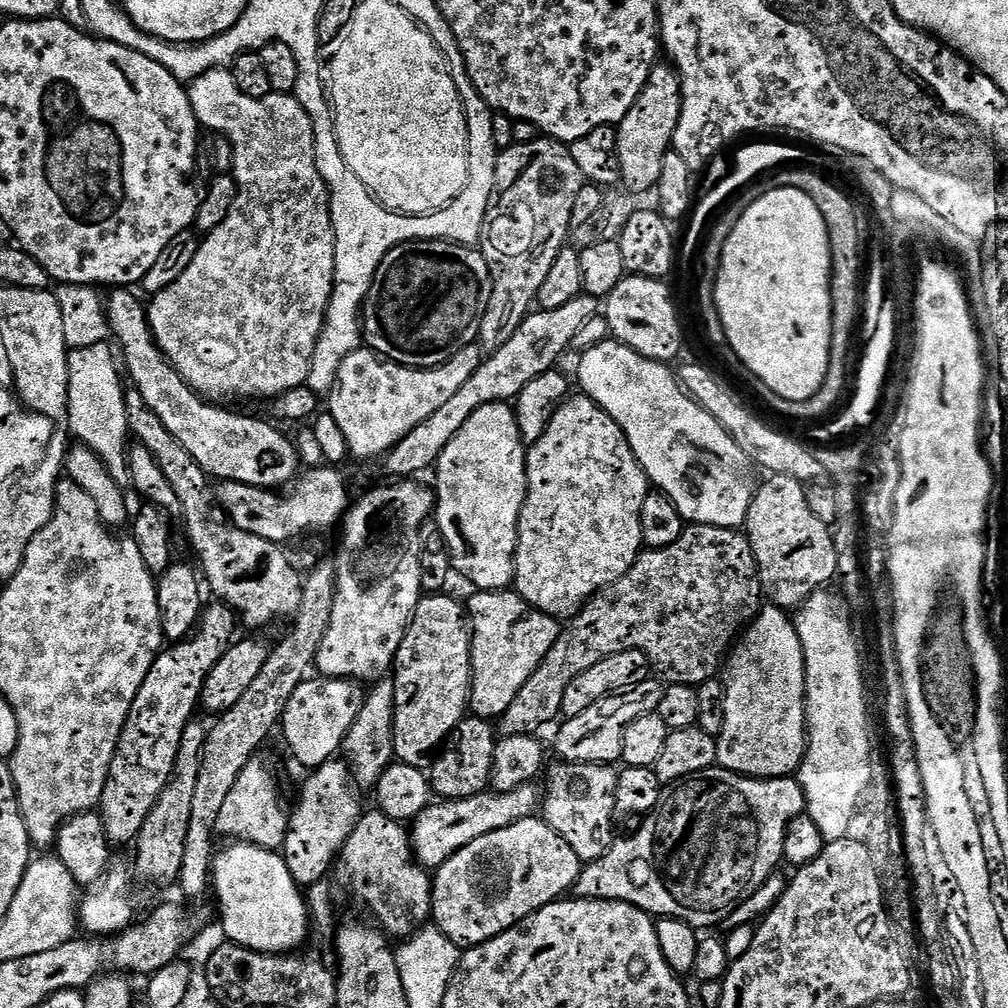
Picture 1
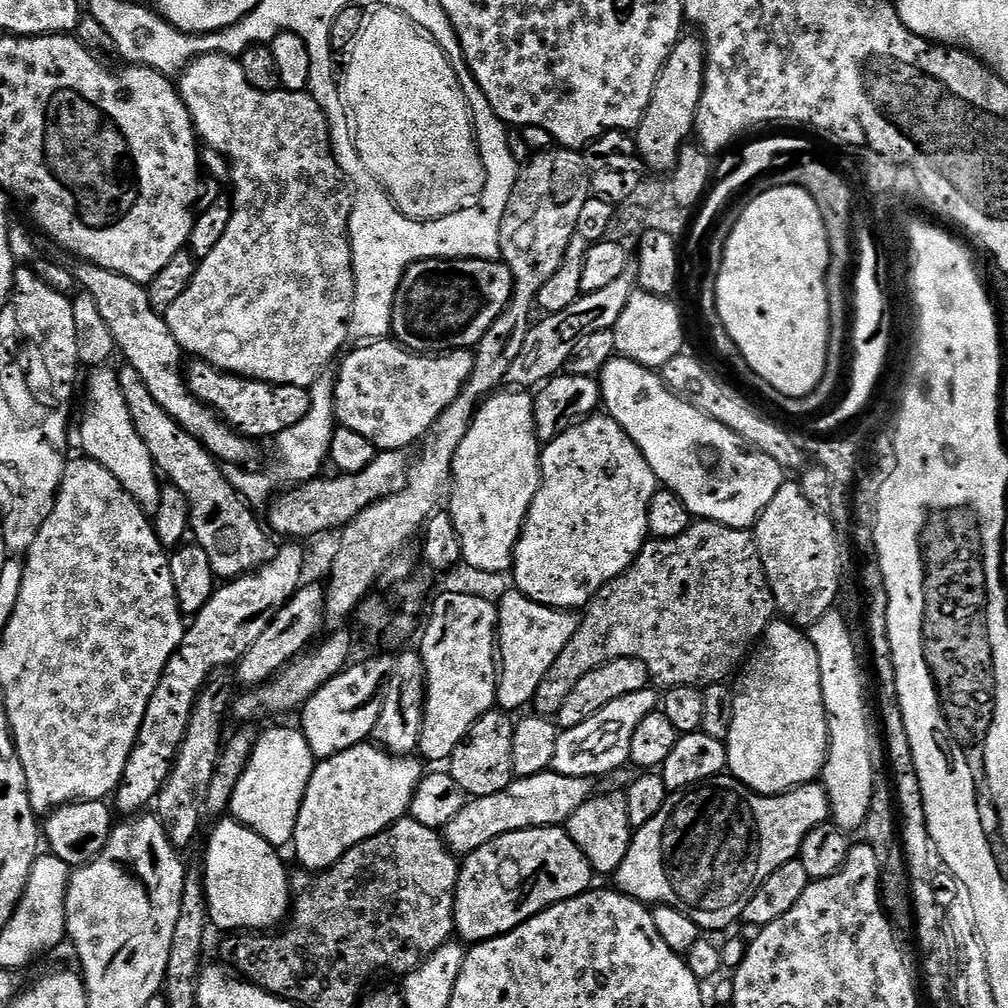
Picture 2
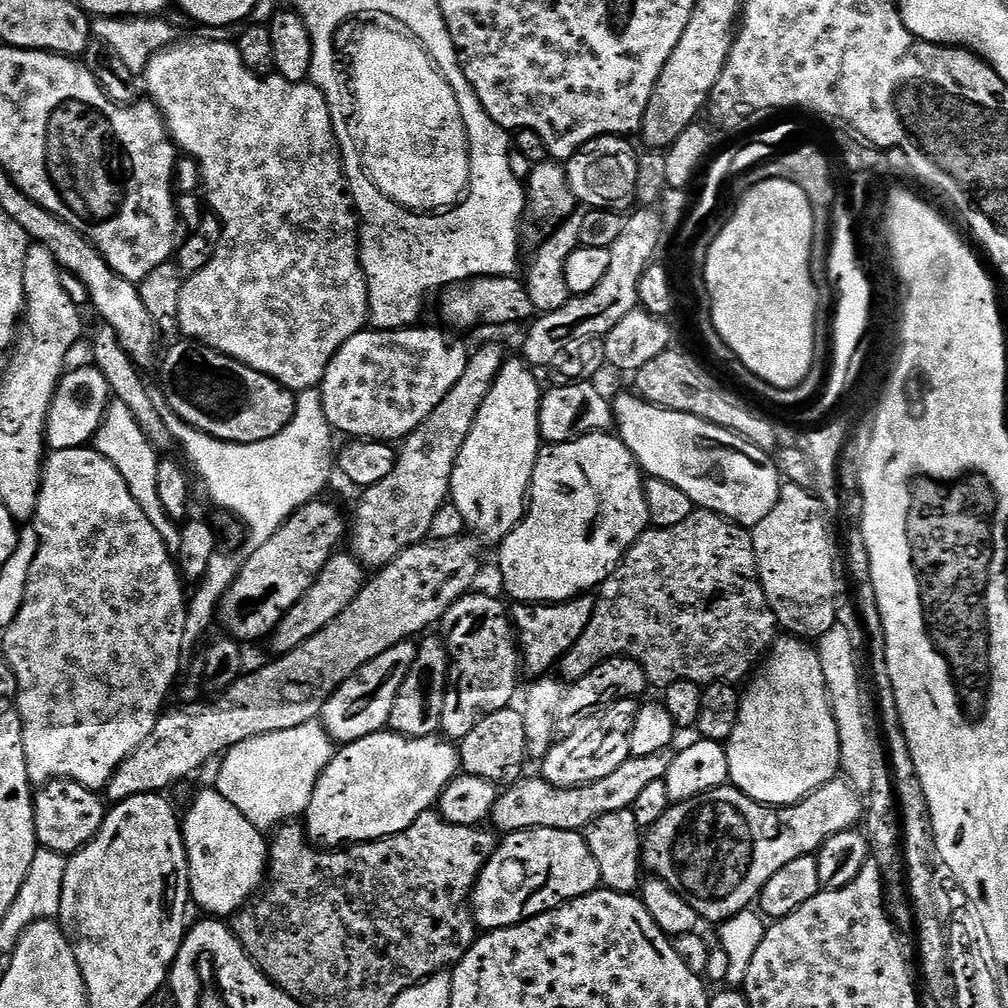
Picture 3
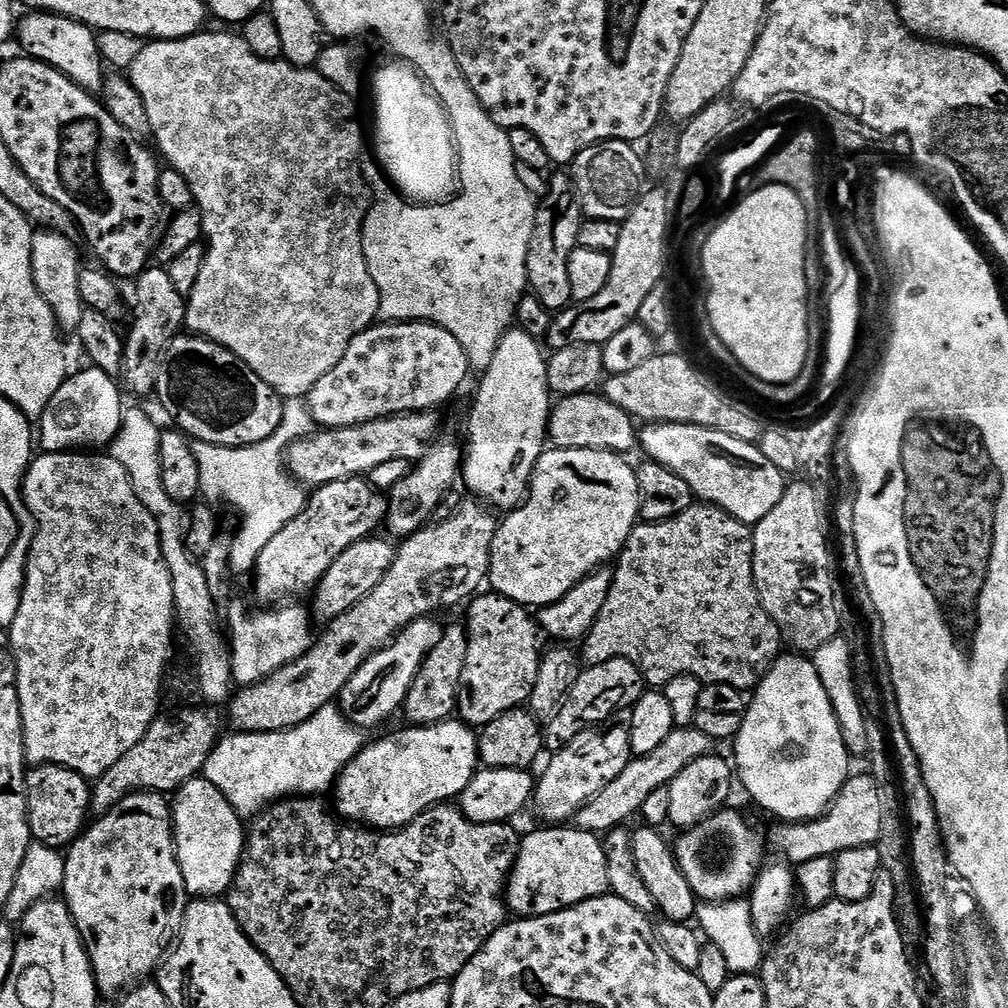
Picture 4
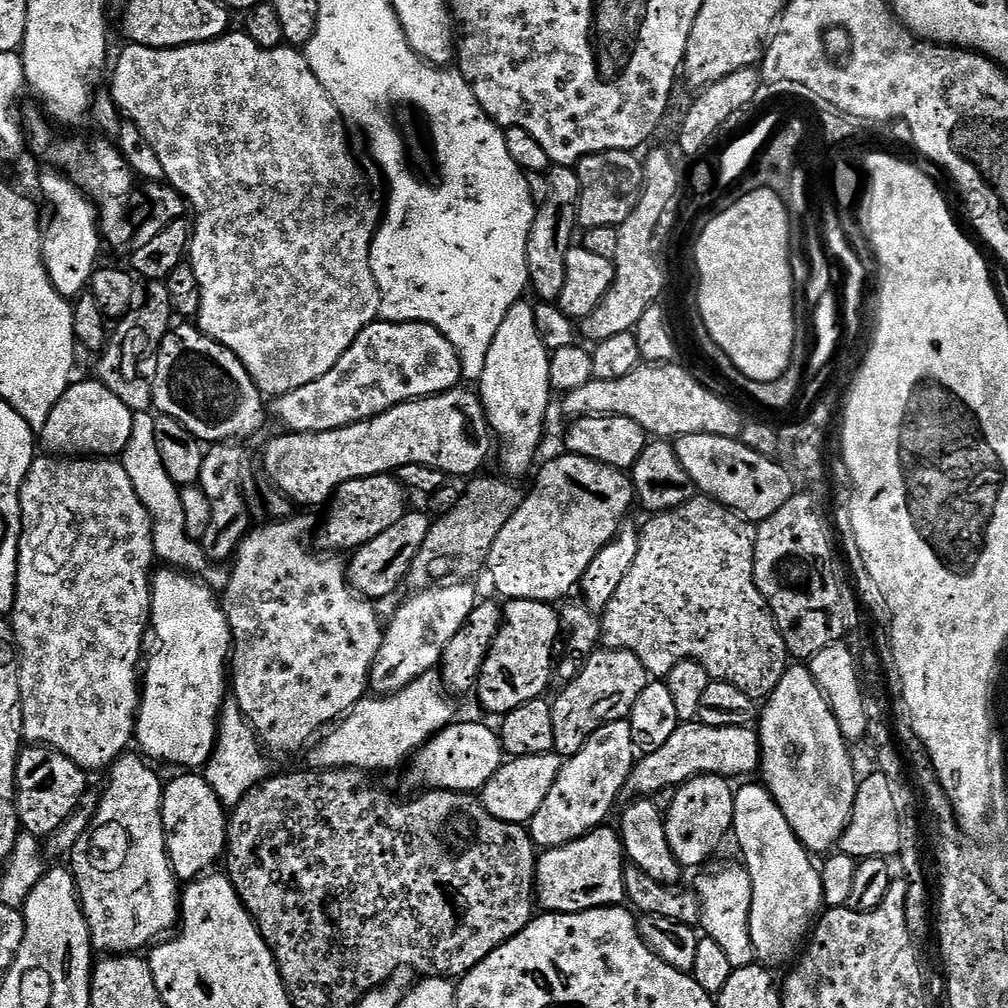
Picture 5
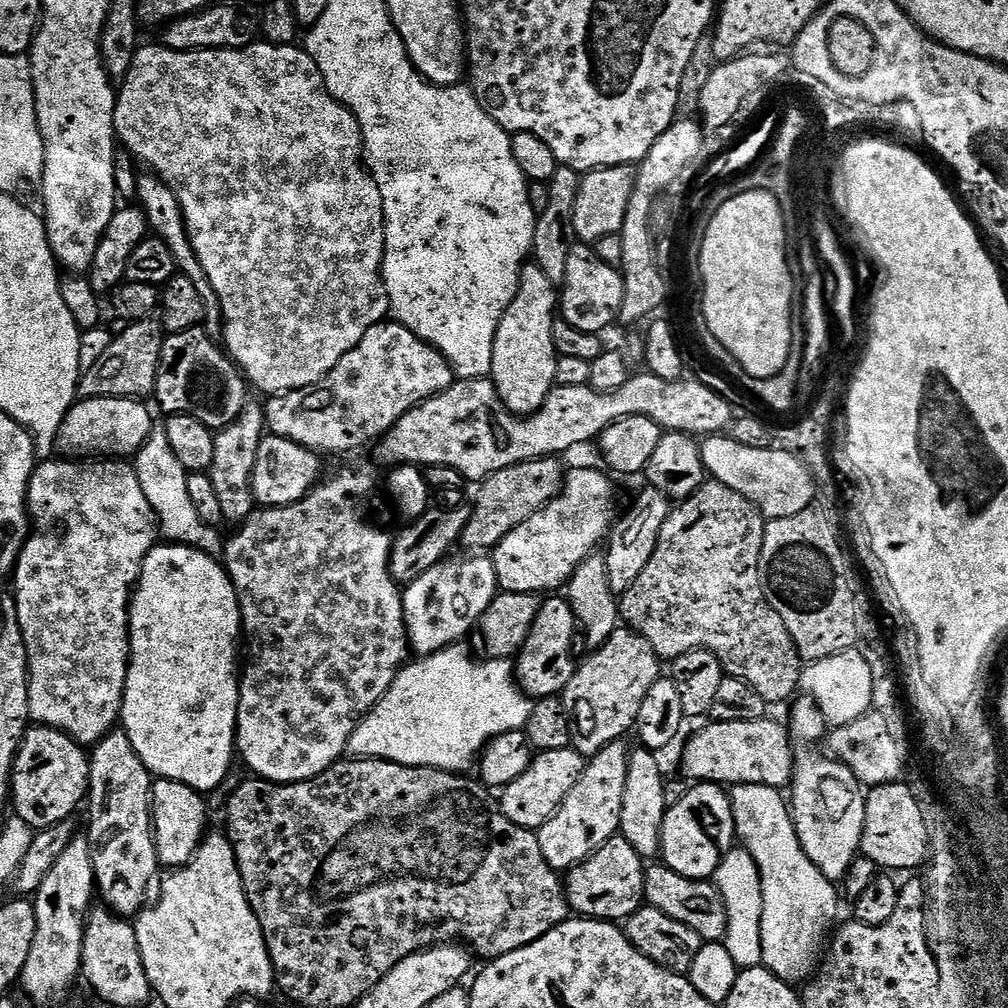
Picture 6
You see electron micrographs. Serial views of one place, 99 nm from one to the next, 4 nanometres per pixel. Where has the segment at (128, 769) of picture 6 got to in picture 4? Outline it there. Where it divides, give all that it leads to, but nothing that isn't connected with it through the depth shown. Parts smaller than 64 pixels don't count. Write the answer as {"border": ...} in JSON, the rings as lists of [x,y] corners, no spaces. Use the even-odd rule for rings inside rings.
{"border":[[[136,792],[95,823],[67,849],[62,899],[88,951],[97,989],[103,995],[105,992],[115,997],[147,981],[151,977],[148,975],[159,969],[166,949],[179,937],[184,927],[184,910],[190,903],[190,897],[182,882],[182,870],[176,857],[172,809],[161,793]]]}

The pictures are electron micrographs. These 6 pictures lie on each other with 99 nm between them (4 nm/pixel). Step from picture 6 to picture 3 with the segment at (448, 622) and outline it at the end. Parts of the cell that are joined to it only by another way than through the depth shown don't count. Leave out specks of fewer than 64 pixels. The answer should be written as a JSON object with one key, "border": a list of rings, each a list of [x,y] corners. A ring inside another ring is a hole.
{"border":[[[405,642],[386,650],[386,654],[378,654],[362,670],[358,670],[342,686],[338,686],[335,694],[324,704],[322,723],[337,745],[343,746],[358,738],[366,738],[375,732],[383,732],[389,727],[389,718],[398,698],[399,688],[412,664],[416,660],[417,645]]]}

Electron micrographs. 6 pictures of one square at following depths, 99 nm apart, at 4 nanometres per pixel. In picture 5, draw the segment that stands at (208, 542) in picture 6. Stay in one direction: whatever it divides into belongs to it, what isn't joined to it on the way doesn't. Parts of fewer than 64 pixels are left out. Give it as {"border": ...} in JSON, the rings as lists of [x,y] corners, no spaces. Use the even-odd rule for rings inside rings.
{"border":[[[138,412],[133,415],[131,438],[124,453],[122,463],[136,487],[138,498],[146,506],[152,519],[152,541],[156,551],[156,560],[189,573],[197,578],[203,577],[210,567],[210,561],[204,552],[203,543],[186,534],[186,514],[182,514],[180,488],[166,472],[162,456],[158,450],[155,415],[152,412]]]}

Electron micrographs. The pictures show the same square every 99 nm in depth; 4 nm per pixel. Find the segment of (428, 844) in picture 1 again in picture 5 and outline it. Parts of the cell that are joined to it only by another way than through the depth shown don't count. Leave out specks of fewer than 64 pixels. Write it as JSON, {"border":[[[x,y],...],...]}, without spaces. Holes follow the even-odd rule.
{"border":[[[682,722],[670,739],[649,756],[641,755],[632,765],[626,792],[632,798],[651,798],[666,786],[679,786],[695,776],[744,776],[760,767],[760,737],[755,727],[706,726]]]}

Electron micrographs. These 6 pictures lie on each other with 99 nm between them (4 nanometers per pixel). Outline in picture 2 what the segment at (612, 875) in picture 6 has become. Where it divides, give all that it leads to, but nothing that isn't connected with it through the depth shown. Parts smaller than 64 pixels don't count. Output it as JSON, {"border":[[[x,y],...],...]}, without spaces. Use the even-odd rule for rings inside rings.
{"border":[[[563,827],[502,834],[463,857],[454,898],[455,935],[469,945],[493,940],[551,904],[581,896],[593,887],[592,880],[592,867]]]}

